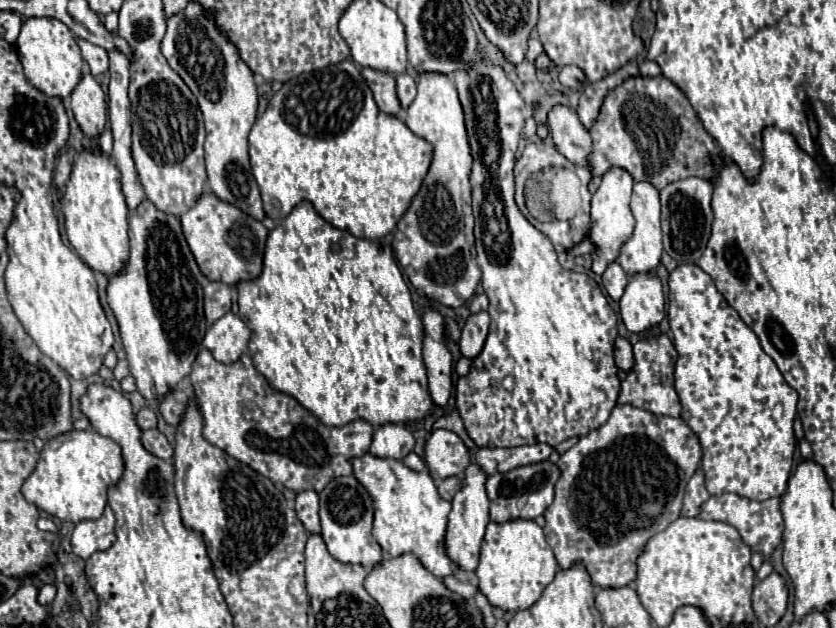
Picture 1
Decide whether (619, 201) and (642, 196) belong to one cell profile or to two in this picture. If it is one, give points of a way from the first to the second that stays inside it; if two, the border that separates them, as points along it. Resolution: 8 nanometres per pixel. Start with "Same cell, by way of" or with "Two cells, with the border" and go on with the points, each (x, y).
Two cells, with the border (617, 262), (622, 246), (625, 245), (630, 234), (633, 234), (634, 217), (633, 212), (630, 212), (630, 202), (634, 182)

